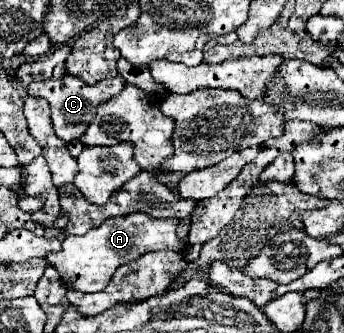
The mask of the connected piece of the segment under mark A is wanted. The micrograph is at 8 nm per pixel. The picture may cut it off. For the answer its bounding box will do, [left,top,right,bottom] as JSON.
[47,212,189,292]

